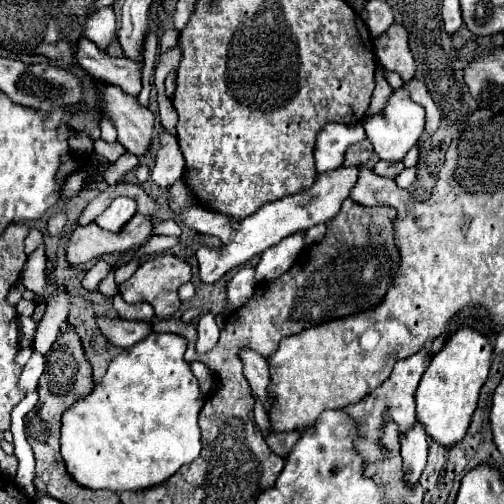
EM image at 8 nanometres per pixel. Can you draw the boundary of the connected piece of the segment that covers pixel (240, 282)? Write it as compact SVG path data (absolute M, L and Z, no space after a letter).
M254 266L250 268L240 268L236 272L236 276L228 282L228 300L240 308L242 304L248 302L248 298L252 296L256 288L256 272L254 272Z

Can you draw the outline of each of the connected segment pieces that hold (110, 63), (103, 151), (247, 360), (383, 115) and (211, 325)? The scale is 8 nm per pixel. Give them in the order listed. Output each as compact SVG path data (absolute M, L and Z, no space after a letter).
M80 38L80 44L76 46L76 60L88 74L108 84L116 84L130 96L138 96L142 90L140 62L130 58L112 58L98 50L98 46L88 38Z
M98 139L94 141L94 152L104 156L110 163L114 163L127 151L119 142L107 143Z
M242 348L240 358L244 360L244 376L246 376L252 392L262 400L262 404L266 408L270 408L272 398L268 396L268 390L266 390L270 384L266 360L258 352L252 352L252 348Z
M402 84L400 88L392 90L386 106L382 112L378 114L372 114L368 116L362 126L364 126L364 132L366 132L366 138L372 142L374 146L374 152L382 158L382 160L388 160L388 162L396 162L396 160L402 160L406 156L406 152L418 144L418 138L422 134L422 128L424 128L424 108L420 108L416 102L410 100L408 92L406 92L406 84Z
M202 314L202 318L198 320L198 342L196 342L196 352L208 352L216 342L218 342L218 326L214 320L214 314Z

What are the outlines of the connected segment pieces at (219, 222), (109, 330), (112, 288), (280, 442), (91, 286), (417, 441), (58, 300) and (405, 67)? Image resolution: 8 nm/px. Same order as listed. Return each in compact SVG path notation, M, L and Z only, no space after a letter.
M340 166L332 172L320 174L316 184L308 188L308 192L298 192L294 196L286 196L282 200L264 204L260 210L256 210L252 216L244 220L232 220L229 216L210 210L203 206L190 206L180 214L180 220L202 234L217 236L222 243L220 248L208 248L202 246L196 250L196 260L198 260L198 276L202 282L212 284L220 280L228 270L248 262L256 254L262 254L268 250L272 244L280 242L284 236L290 236L294 232L304 232L312 228L314 224L328 222L332 220L338 212L342 202L350 196L350 190L354 188L358 178L358 168L346 168Z
M96 314L96 324L100 334L118 348L130 348L132 344L146 338L150 330L150 322L136 322L136 320L124 320L124 318L108 318L104 314Z
M113 269L110 271L107 277L100 282L98 290L107 297L113 297L118 293L118 285L114 280Z
M292 430L292 432L276 432L276 434L268 434L266 436L266 444L268 448L278 454L280 458L286 458L292 450L292 446L298 442L300 438L300 432L298 430Z
M98 260L96 266L86 272L86 276L84 276L84 280L82 280L82 286L84 286L86 290L96 290L98 282L108 274L108 270L110 270L110 266L108 266L104 260Z
M418 420L400 438L400 448L404 460L404 478L408 484L414 486L426 466L426 454L428 454L428 434L424 432L424 426L418 424Z
M58 288L48 300L46 300L46 314L40 320L36 340L32 350L46 354L58 334L68 328L68 316L70 316L70 296L66 288Z
M392 24L374 42L374 52L386 70L398 72L404 82L412 80L416 72L416 62L408 46L408 30L402 24Z

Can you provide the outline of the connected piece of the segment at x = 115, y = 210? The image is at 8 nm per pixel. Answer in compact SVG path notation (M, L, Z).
M116 198L98 218L96 218L96 224L104 230L110 230L110 232L120 232L124 228L124 224L136 214L136 202L132 198Z

